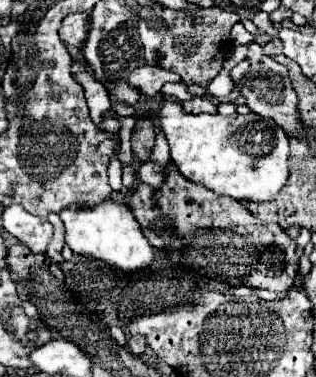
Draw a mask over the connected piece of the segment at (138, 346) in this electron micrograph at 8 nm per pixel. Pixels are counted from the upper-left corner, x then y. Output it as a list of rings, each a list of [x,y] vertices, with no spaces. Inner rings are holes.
[[[133,335],[133,337],[129,337],[129,341],[127,341],[127,347],[129,347],[129,351],[131,351],[133,355],[141,355],[141,353],[145,353],[145,349],[147,349],[147,343],[145,343],[143,335]]]

